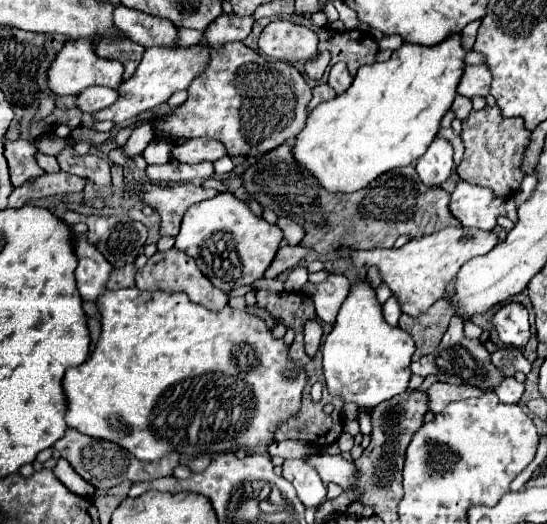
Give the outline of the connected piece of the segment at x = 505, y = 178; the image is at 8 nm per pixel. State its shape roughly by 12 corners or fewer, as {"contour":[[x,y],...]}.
{"contour":[[498,106],[462,120],[458,176],[514,196],[530,132]]}

